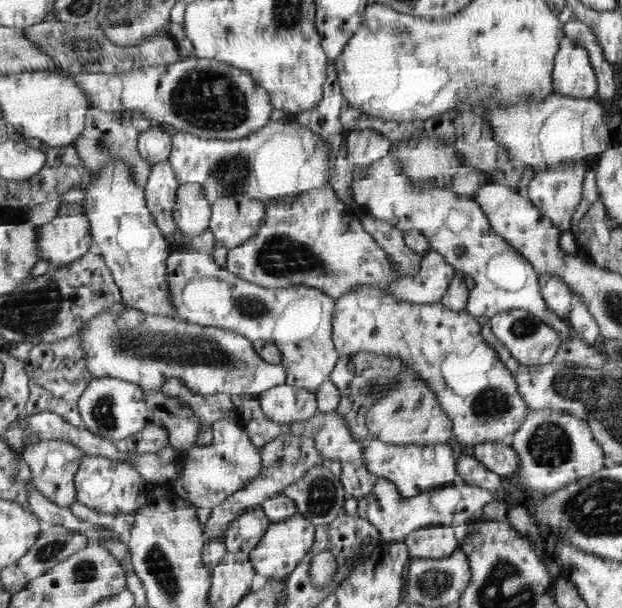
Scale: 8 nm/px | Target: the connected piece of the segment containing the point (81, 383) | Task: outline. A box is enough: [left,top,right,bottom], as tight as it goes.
[26,334,95,426]

